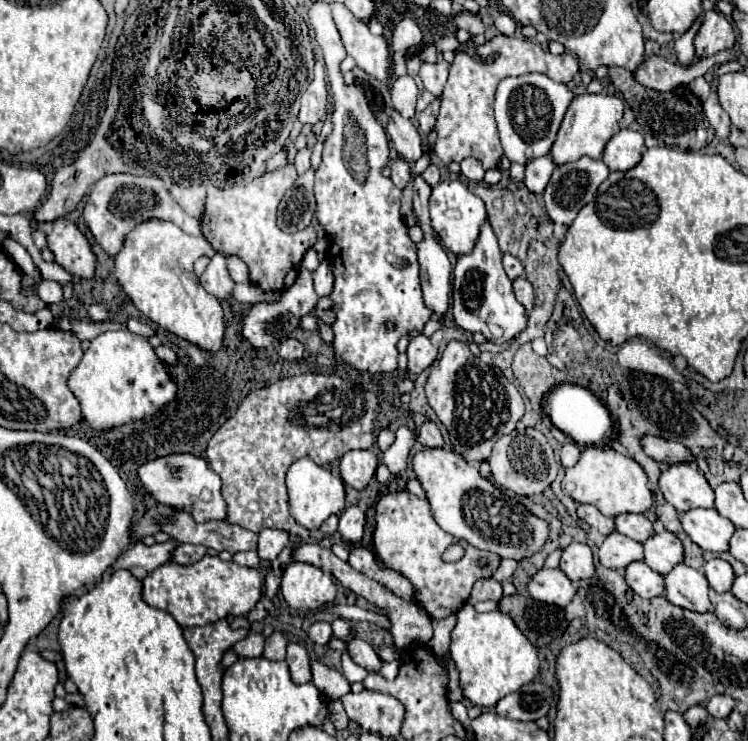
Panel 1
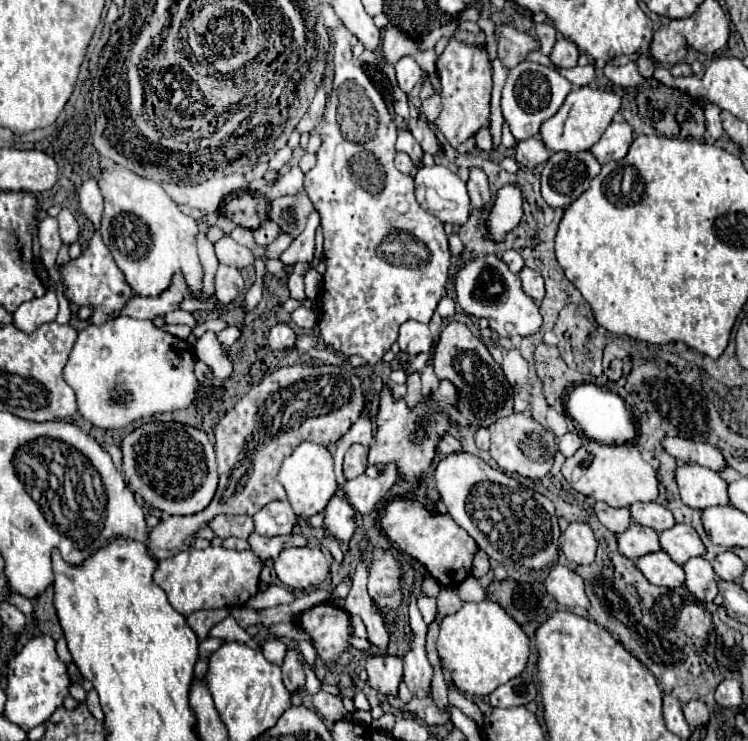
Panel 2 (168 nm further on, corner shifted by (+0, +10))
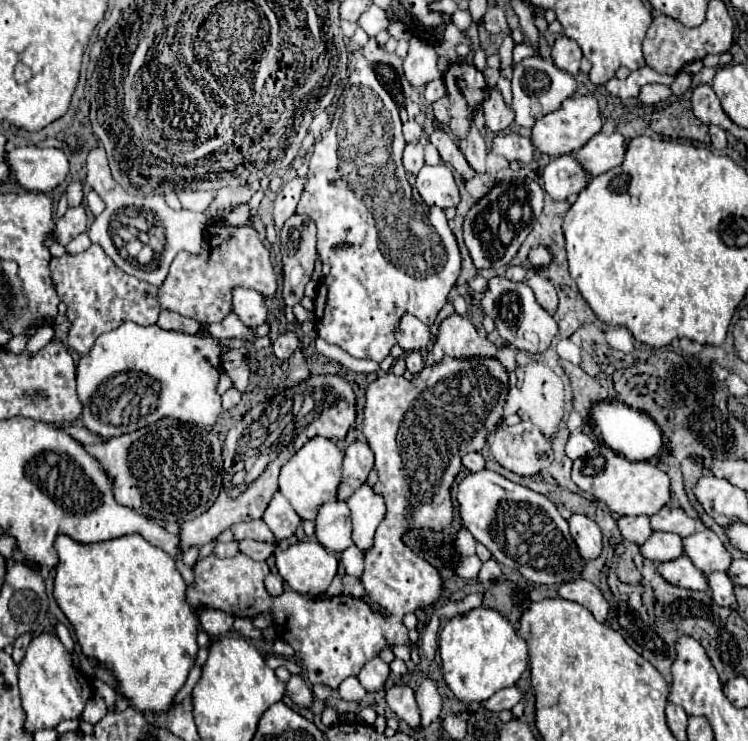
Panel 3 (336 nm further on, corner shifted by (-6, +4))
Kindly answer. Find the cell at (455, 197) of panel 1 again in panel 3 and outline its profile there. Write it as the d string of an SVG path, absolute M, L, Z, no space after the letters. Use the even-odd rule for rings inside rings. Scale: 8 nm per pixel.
M440 162L436 166L424 164L416 174L416 190L428 206L450 208L460 202L452 170L446 166L446 162Z

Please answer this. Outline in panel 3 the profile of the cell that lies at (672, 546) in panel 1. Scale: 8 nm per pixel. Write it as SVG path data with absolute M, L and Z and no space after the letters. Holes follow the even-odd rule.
M712 530L696 532L684 538L684 550L694 566L700 568L704 574L712 574L716 570L726 572L732 562L730 552Z

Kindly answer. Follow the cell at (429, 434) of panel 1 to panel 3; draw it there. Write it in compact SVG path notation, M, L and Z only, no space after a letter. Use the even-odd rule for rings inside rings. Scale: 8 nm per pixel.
M470 452L462 458L464 466L470 470L470 472L480 472L484 468L484 456L480 452Z

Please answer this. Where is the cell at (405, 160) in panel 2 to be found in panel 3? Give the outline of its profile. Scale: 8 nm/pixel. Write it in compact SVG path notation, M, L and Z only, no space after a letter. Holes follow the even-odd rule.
M420 142L406 144L404 148L404 168L410 174L418 174L418 170L424 166L424 146Z

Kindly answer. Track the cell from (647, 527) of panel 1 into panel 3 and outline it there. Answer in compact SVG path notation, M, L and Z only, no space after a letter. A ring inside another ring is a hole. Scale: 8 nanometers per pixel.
M664 506L658 514L654 514L650 518L652 528L654 530L662 530L662 532L674 532L682 538L694 534L696 530L696 522L694 518L690 518L682 508L668 508Z

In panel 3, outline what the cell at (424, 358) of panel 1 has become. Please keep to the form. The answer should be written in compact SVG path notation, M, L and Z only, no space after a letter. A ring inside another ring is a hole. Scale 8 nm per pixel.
M404 314L400 318L398 330L396 334L396 342L404 352L412 352L412 350L420 350L424 352L424 348L430 342L430 328L420 322L418 318L414 318L412 314Z

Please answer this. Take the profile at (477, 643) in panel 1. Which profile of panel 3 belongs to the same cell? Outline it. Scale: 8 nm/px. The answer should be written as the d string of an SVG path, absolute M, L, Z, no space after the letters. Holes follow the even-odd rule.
M484 606L450 618L440 632L438 650L442 656L444 680L446 684L450 682L448 688L466 704L484 702L498 690L514 686L528 666L526 642L516 636L516 630L502 614Z

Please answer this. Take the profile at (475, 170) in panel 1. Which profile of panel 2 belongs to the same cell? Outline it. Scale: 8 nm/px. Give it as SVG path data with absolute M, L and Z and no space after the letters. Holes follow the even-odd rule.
M484 128L476 134L476 148L484 150L484 152L490 152L492 150L492 136L490 136L490 130Z

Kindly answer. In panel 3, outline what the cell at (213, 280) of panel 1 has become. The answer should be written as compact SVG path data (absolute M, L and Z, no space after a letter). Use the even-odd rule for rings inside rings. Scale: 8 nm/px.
M234 288L232 292L232 312L248 326L256 328L266 322L266 304L264 298L250 288Z

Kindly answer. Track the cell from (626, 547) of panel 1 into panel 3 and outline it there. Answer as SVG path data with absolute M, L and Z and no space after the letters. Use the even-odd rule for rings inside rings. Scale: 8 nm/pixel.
M654 532L648 542L640 546L640 552L644 558L662 564L674 558L680 558L684 554L682 550L682 538L678 534L668 534L668 532Z

